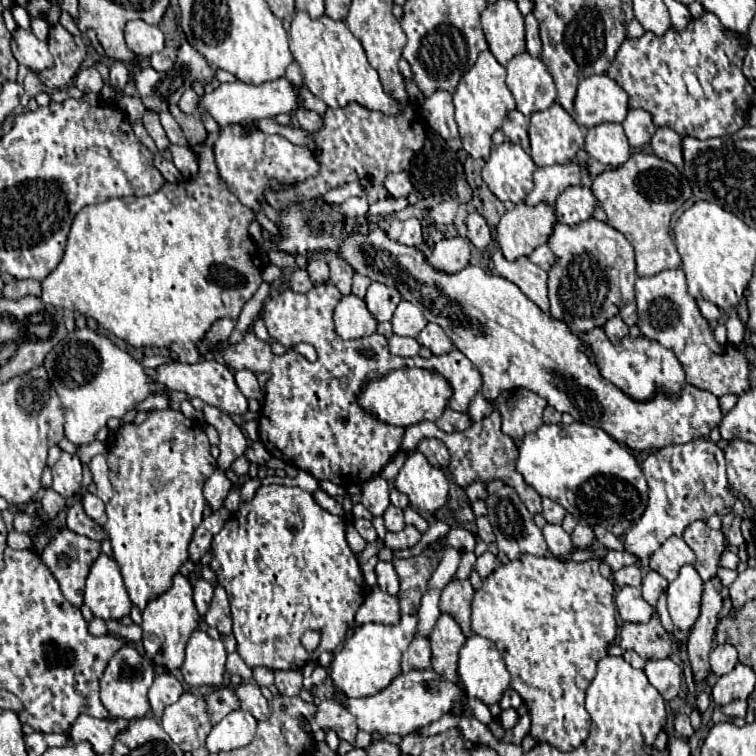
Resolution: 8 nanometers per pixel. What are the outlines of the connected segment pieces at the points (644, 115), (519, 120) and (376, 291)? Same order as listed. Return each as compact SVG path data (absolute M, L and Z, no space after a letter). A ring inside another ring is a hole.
M629 110L625 122L623 122L623 128L625 128L625 134L629 138L629 144L633 148L639 148L643 144L647 144L651 140L651 136L655 134L655 124L653 124L653 118L647 110Z
M511 110L507 114L505 124L503 124L503 132L511 138L511 142L521 144L525 152L529 152L529 136L527 136L527 130L529 130L529 118L523 116L519 110Z
M373 282L367 290L365 302L367 302L369 312L375 316L377 322L387 322L387 320L391 320L397 304L401 302L401 294L395 288Z

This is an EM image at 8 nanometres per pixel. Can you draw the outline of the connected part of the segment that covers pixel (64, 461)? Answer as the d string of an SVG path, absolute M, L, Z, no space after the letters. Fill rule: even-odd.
M63 452L53 466L53 490L63 498L73 496L81 488L81 460L77 454Z

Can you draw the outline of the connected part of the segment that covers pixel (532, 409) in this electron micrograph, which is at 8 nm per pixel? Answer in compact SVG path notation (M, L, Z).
M515 388L501 392L495 400L495 408L503 416L503 432L511 436L515 442L519 442L525 434L537 430L537 426L543 424L541 414L547 402L525 388Z

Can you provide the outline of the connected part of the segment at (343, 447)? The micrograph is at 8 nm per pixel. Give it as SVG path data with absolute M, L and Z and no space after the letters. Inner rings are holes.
M323 282L305 294L285 290L279 296L269 298L263 306L261 318L265 320L271 338L287 348L293 348L299 342L311 344L317 350L315 362L309 362L299 352L277 356L271 352L271 346L259 340L251 330L241 342L227 348L225 362L233 370L247 368L255 374L269 374L259 418L259 438L263 446L275 458L311 472L317 480L331 478L333 484L349 488L375 478L399 452L401 438L405 434L405 428L385 426L385 422L369 418L369 414L357 406L357 398L353 398L353 394L361 390L361 382L369 382L369 378L381 378L405 366L435 368L453 386L449 408L465 414L469 410L471 398L481 390L481 374L457 348L453 348L449 354L431 358L401 358L389 352L387 338L381 334L363 340L341 340L331 318L333 306L337 306L339 300L341 292L337 286L333 286L333 282ZM363 348L371 348L371 356L365 354Z

